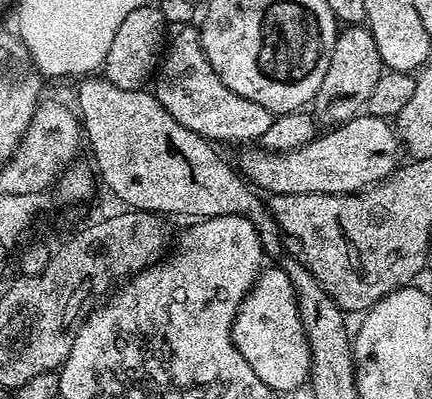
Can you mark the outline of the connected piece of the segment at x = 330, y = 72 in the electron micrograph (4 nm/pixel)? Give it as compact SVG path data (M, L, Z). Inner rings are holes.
M345 25L336 35L334 52L330 52L330 68L326 68L322 88L318 88L314 99L315 117L328 128L350 121L367 107L370 92L374 92L385 72L382 56L378 56L378 44L374 44L367 25Z

